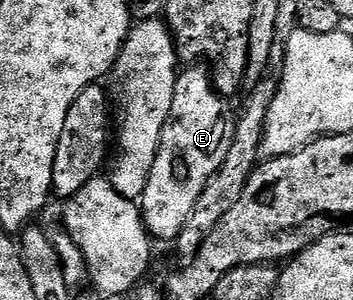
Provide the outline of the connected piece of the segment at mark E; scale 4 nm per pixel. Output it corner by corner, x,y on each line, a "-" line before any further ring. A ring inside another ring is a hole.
192,64
179,71
172,119
164,128
160,151
144,189
143,221
156,240
175,240
180,235
208,182
219,174
236,138
237,111
228,107
229,99
216,89
211,73
203,69
203,65

